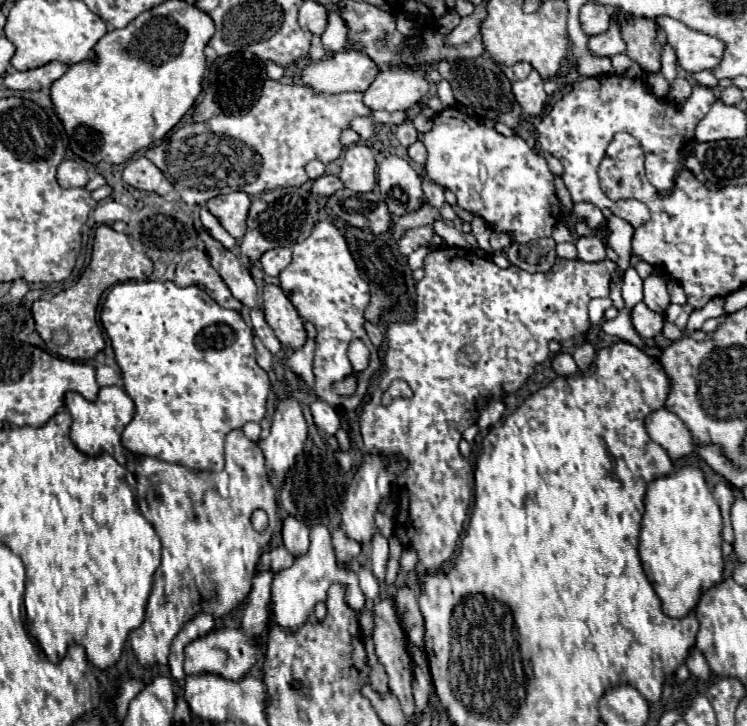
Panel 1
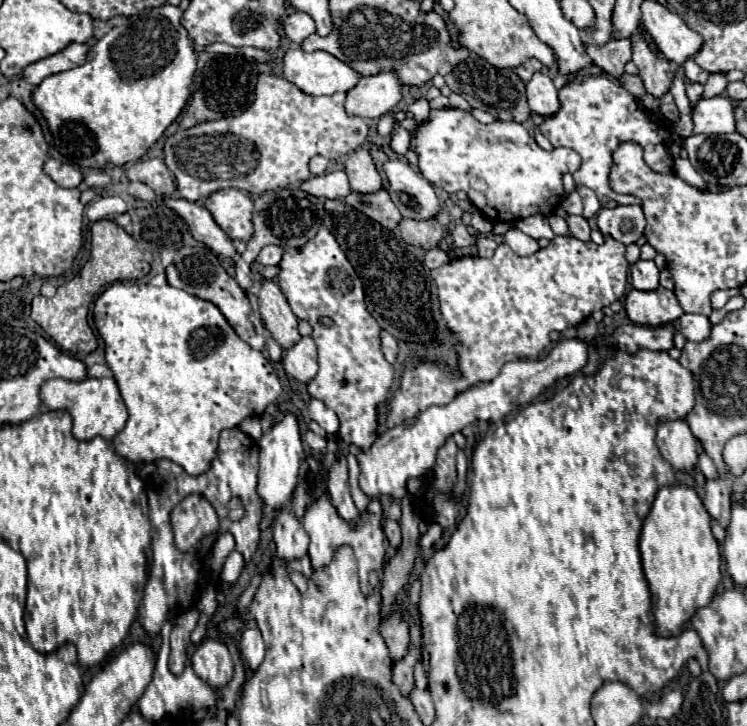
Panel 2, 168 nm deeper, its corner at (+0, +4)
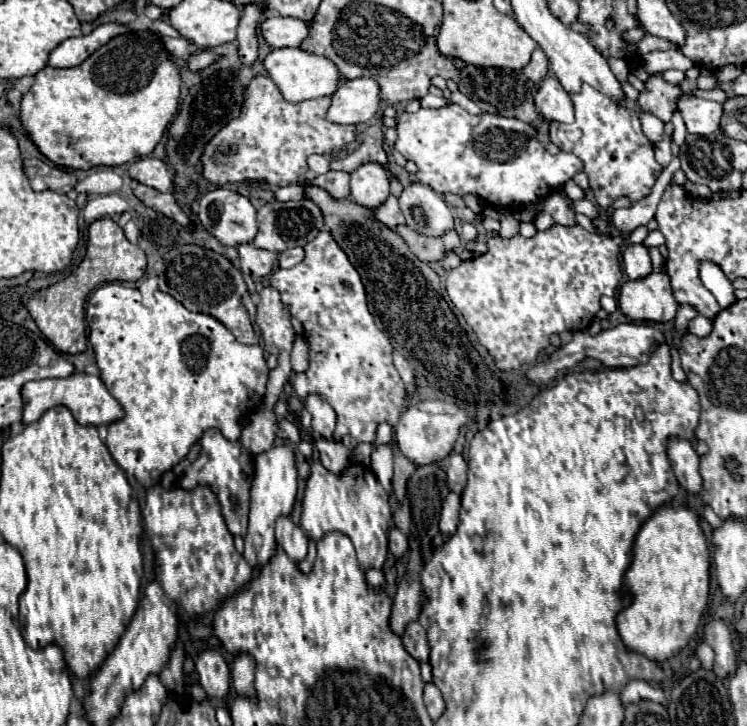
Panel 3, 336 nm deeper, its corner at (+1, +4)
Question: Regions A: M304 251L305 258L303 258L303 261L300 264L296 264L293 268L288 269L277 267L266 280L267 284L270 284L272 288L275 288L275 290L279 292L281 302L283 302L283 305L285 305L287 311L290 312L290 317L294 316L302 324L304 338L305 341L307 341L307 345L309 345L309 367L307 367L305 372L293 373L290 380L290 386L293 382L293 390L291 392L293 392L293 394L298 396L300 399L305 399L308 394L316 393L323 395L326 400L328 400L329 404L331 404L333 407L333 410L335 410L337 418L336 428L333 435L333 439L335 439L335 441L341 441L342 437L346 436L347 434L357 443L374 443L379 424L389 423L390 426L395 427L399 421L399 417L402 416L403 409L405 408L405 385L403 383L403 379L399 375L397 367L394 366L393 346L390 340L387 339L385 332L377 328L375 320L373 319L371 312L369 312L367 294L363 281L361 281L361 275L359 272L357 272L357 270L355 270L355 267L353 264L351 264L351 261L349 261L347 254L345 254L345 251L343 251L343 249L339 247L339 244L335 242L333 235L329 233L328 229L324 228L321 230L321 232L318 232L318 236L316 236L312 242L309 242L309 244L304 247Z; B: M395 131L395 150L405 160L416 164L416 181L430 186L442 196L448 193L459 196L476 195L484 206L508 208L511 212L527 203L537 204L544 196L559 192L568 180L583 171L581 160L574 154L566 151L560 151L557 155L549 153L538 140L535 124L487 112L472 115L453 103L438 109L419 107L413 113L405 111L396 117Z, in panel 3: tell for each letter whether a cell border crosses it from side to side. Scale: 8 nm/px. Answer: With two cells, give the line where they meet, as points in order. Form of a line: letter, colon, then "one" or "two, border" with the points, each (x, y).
A: one
B: one

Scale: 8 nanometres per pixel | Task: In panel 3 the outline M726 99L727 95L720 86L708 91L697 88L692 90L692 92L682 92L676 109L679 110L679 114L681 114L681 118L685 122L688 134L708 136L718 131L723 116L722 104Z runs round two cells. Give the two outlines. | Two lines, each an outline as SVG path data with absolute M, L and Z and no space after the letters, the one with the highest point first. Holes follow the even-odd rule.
M717 86L713 88L713 90L708 90L708 91L703 91L700 88L697 88L692 90L692 92L688 92L688 93L682 92L681 96L683 96L683 94L693 94L693 96L697 96L698 98L705 98L707 100L709 99L712 100L713 102L714 101L718 102L718 104L721 103L721 105L727 99L726 93L724 92L724 90L722 90L720 86Z
M683 94L677 104L688 134L708 136L719 130L723 108L721 103L693 94Z

